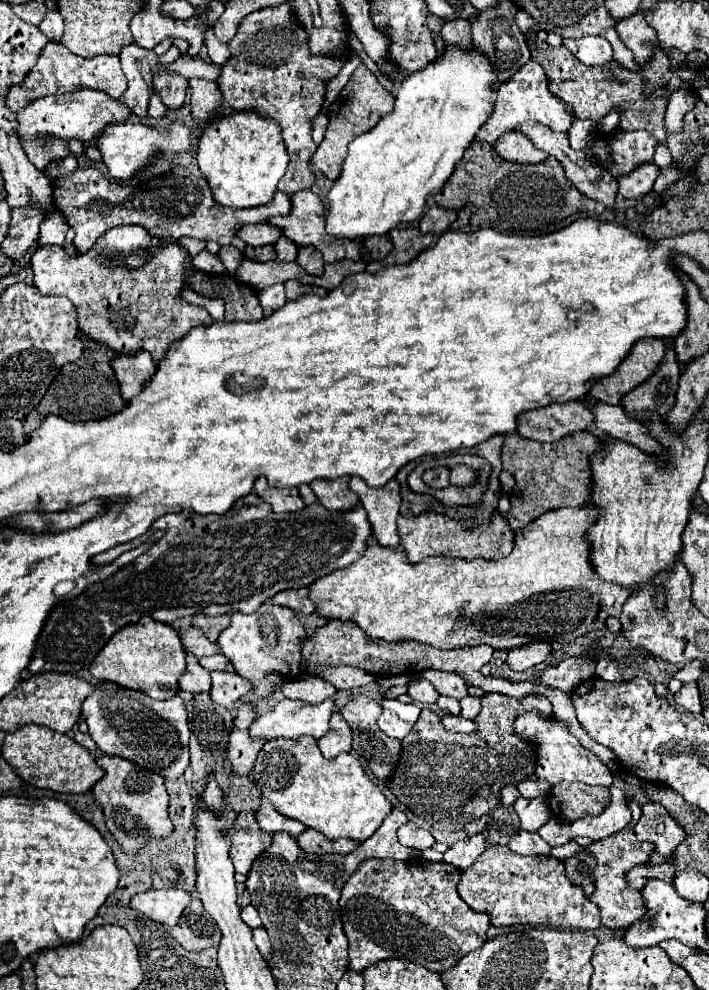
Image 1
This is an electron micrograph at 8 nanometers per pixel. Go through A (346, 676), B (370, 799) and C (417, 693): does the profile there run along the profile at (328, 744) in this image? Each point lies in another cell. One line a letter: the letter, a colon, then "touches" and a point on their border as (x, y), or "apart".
A: apart
B: touches (327, 757)
C: apart

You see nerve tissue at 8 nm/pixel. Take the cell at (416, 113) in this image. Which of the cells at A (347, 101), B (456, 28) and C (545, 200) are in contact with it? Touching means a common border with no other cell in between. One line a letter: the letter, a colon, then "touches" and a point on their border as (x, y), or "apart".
A: touches (364, 132)
B: touches (458, 46)
C: touches (450, 174)

